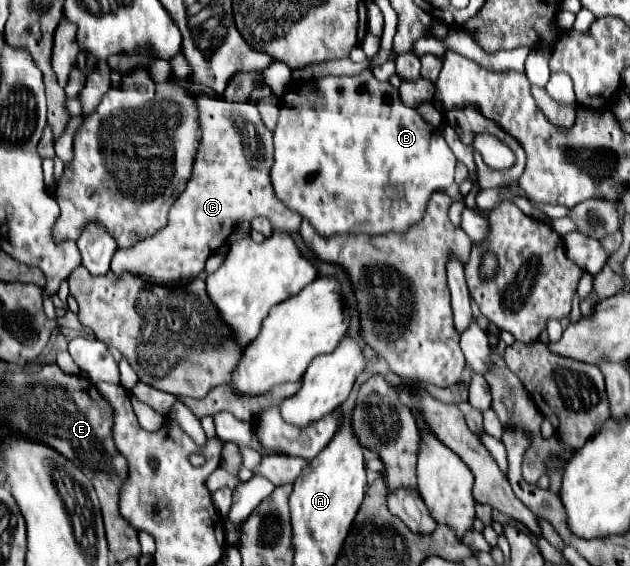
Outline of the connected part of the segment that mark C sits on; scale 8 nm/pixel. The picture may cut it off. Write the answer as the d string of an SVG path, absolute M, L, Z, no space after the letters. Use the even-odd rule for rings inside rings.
M209 97L199 101L199 123L201 123L201 145L195 157L193 175L187 183L187 189L177 197L169 211L169 223L165 229L157 231L153 237L135 243L129 249L119 249L111 261L111 271L121 273L129 271L133 275L145 275L149 281L159 285L171 285L179 281L191 281L205 271L205 261L221 245L227 243L227 237L233 233L233 227L239 219L251 221L253 217L267 217L275 231L293 233L301 225L301 215L281 203L273 191L269 171L273 167L273 133L259 119L253 125L235 125L235 121L223 111L223 101Z

